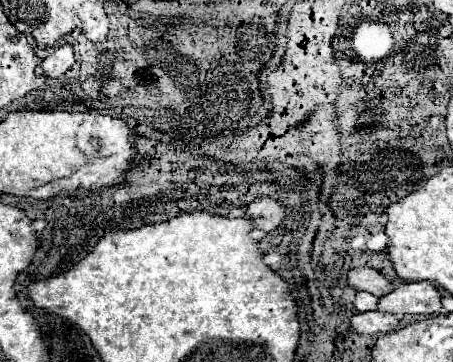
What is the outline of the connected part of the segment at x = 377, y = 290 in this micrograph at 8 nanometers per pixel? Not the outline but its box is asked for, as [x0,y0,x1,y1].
[347,267,393,297]

